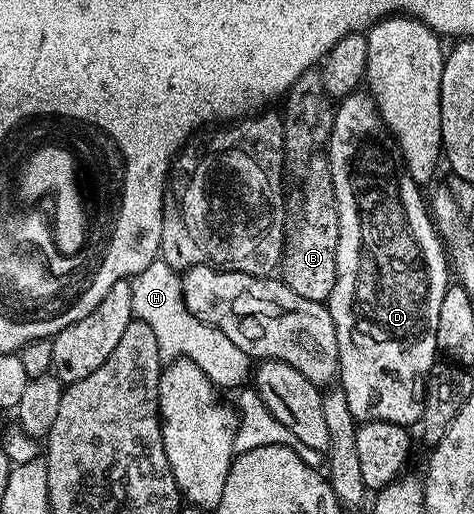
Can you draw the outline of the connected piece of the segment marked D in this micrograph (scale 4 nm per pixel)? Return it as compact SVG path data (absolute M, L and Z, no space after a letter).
M360 89L338 100L334 108L333 129L331 137L327 141L325 154L331 163L333 173L333 189L337 201L337 213L339 214L339 240L337 241L337 281L333 285L333 293L326 301L329 313L335 322L337 329L337 349L339 350L338 382L345 393L345 401L349 401L349 413L359 423L372 423L373 421L385 421L400 425L418 424L423 415L423 398L427 388L427 378L431 367L437 362L437 316L441 310L441 300L445 298L449 286L449 258L444 244L441 242L439 232L435 230L435 224L431 217L425 195L422 195L420 184L413 181L413 177L407 171L403 163L403 155L392 137L391 131L383 124L379 110L375 108L375 100L366 90Z

